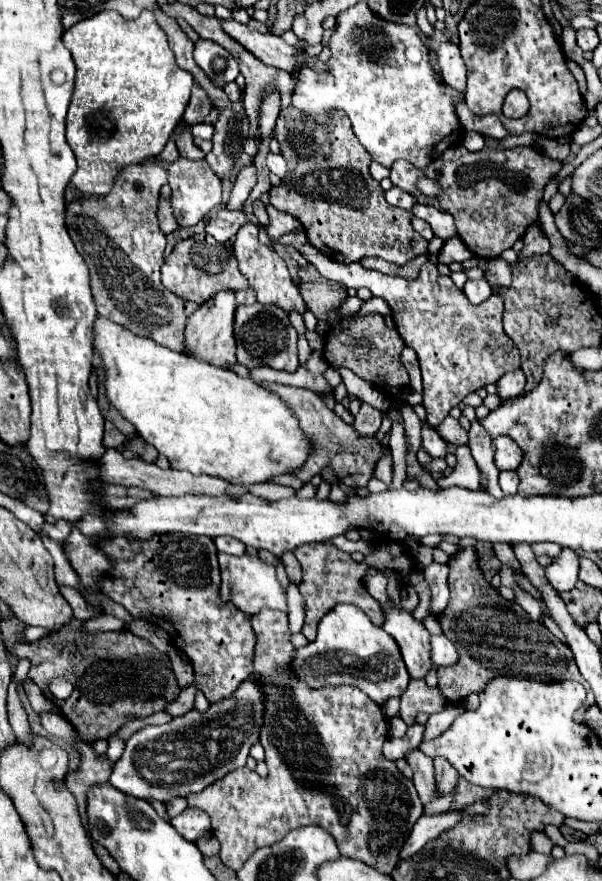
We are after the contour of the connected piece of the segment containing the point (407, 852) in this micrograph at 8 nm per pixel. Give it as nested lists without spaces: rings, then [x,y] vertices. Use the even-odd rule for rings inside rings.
[[[442,812],[442,814],[436,814],[436,816],[422,816],[412,834],[408,836],[406,844],[402,846],[402,852],[400,852],[400,860],[406,860],[410,856],[414,856],[426,842],[434,840],[442,830],[454,826],[458,822],[458,816],[460,812]]]

